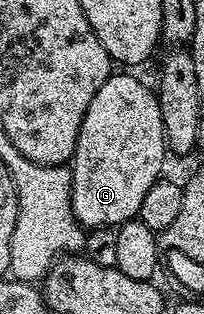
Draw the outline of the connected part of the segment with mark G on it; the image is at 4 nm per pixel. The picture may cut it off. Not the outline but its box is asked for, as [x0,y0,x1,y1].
[69,73,169,228]

